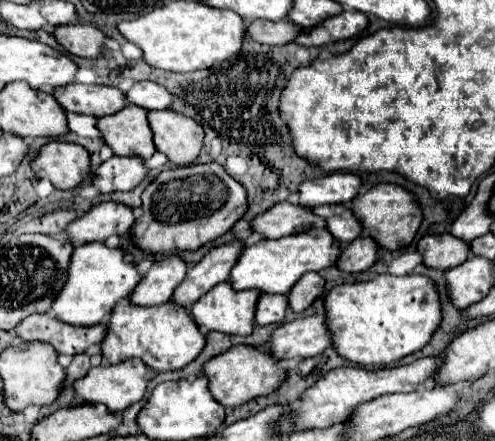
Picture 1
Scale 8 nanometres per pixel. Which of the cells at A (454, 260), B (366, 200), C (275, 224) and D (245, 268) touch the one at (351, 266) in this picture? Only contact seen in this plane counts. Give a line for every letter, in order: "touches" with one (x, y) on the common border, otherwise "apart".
A: apart
B: touches (373, 240)
C: apart
D: touches (338, 255)

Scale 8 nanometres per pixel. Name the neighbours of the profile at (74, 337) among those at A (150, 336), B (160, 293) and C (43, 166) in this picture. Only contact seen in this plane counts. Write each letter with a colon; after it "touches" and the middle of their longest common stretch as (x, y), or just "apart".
A: touches (104, 333)
B: apart
C: apart

